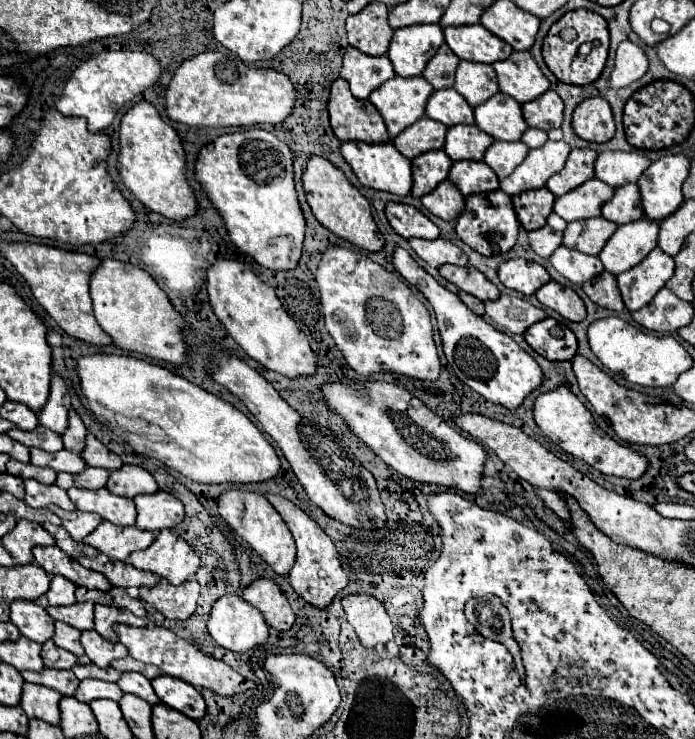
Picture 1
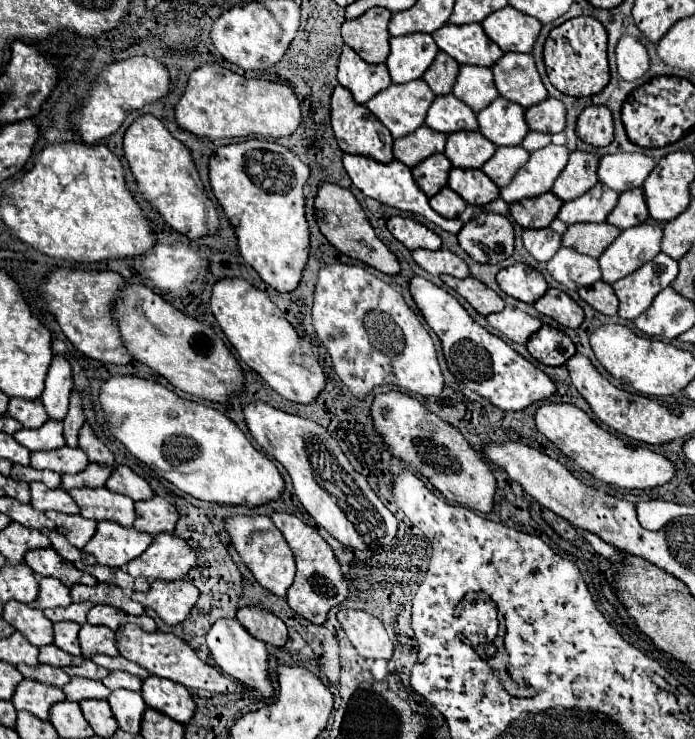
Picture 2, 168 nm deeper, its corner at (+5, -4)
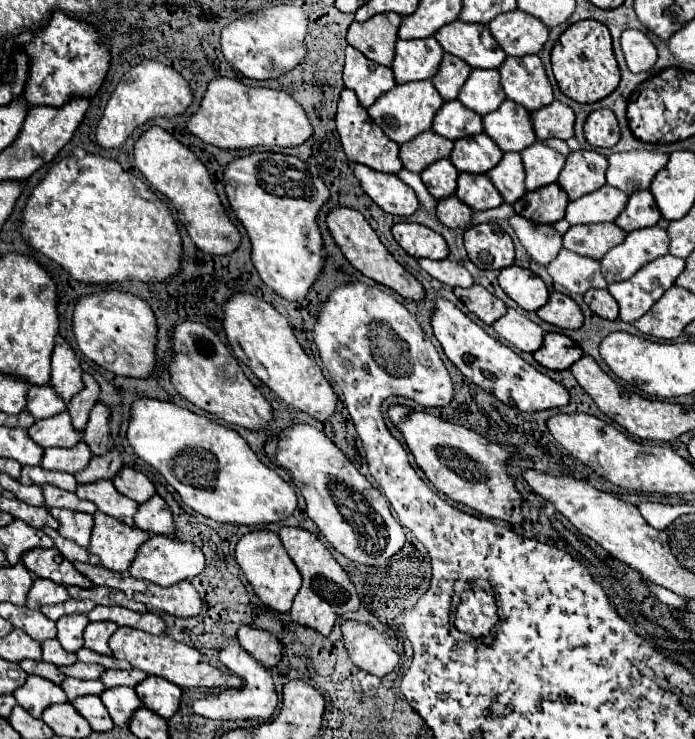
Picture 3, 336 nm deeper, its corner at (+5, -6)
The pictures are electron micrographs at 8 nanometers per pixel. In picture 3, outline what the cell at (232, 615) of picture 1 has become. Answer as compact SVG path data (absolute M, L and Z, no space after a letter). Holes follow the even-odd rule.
M237 640L223 644L223 648L219 650L219 662L225 664L233 674L237 674L243 680L243 686L238 689L226 689L219 695L208 695L204 699L197 700L193 704L193 712L201 714L205 718L213 718L213 720L237 720L237 718L267 720L267 718L271 718L271 714L275 712L277 702L279 702L271 672L267 668L263 668L263 664L259 664L253 656L249 656L249 652L245 652Z

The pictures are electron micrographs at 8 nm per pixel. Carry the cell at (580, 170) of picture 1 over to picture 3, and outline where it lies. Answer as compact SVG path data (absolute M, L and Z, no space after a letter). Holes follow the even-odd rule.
M575 150L567 156L565 168L559 174L559 186L567 192L569 200L581 198L581 196L605 186L605 170L607 170L607 158L603 154L599 154L595 150Z

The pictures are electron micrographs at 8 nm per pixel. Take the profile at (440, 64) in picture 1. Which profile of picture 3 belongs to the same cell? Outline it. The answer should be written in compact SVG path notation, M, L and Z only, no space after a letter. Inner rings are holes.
M445 54L441 60L441 66L439 66L439 72L437 72L437 76L431 78L431 82L443 100L455 100L459 94L459 88L467 80L469 72L471 72L469 64L465 64L463 60L455 58L451 54Z

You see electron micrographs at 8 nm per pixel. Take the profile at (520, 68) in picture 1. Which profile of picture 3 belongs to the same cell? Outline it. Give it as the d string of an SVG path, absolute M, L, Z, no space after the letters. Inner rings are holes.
M539 56L507 58L501 68L501 86L509 100L521 104L529 112L553 102L551 84Z

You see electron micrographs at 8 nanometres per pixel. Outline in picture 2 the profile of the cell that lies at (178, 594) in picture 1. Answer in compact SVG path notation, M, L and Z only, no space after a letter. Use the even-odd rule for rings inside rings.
M155 580L149 592L133 592L131 598L139 600L145 608L153 608L163 622L173 626L181 624L189 616L191 608L199 600L199 590L187 580Z

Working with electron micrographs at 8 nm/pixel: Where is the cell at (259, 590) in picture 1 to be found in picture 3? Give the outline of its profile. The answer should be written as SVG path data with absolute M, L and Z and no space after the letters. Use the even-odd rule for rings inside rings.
M241 626L237 640L253 658L257 658L267 668L281 660L281 644L275 640L275 636L271 636L271 632L263 632L255 626Z

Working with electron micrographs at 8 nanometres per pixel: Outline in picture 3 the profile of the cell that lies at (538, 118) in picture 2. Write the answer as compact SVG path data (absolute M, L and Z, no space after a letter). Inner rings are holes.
M555 100L549 106L533 110L531 122L539 140L547 140L547 138L567 140L573 136L575 114L567 104L561 104Z

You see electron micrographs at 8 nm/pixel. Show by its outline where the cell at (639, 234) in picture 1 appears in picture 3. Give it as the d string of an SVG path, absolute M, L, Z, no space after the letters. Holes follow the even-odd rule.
M653 226L653 228L633 230L619 246L611 248L603 256L601 260L603 276L607 284L627 280L641 266L667 252L669 252L669 236L663 228Z

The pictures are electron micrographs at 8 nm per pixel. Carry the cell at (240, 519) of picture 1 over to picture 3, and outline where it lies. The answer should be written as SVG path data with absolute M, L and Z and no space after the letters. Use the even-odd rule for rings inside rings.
M255 530L241 536L235 548L237 564L241 566L245 578L251 582L255 594L273 610L277 612L289 612L295 594L301 588L301 576L295 568L293 560L287 556L287 550L283 548L279 536L271 530Z

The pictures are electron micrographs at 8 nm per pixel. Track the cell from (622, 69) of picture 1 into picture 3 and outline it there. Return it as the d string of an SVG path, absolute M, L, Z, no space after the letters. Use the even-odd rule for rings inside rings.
M625 30L621 36L621 48L625 54L627 68L633 74L647 72L657 62L657 50L651 40L639 30Z

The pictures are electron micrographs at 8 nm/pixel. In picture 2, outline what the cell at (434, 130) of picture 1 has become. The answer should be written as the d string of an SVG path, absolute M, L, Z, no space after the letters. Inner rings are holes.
M421 126L413 134L397 138L393 144L393 154L395 154L395 160L413 168L421 160L429 158L431 154L443 152L445 142L447 142L447 134L435 132L429 126Z

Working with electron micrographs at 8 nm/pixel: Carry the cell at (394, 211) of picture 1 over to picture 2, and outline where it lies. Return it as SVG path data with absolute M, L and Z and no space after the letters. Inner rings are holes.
M393 216L393 218L389 218L387 228L409 250L417 250L417 248L439 250L441 248L441 238L427 226L415 222L413 218Z

